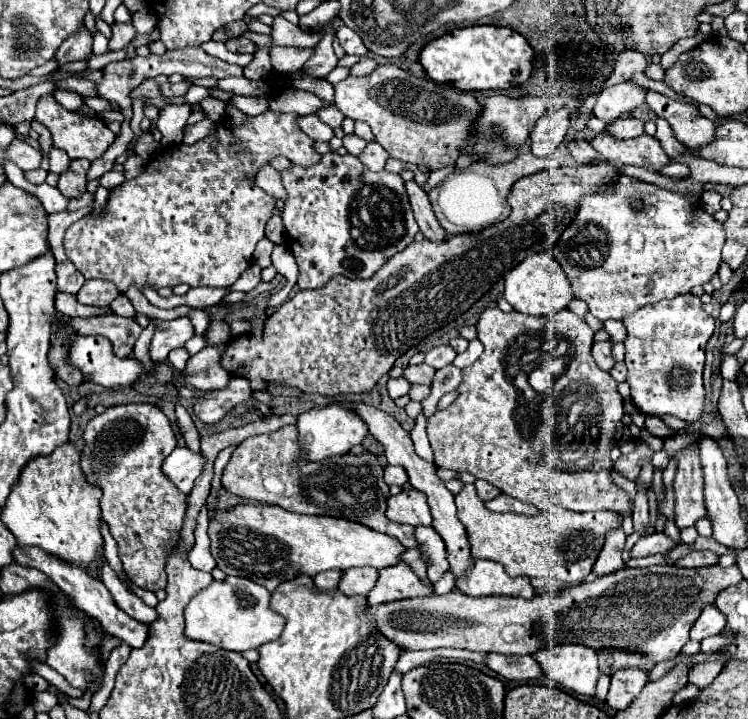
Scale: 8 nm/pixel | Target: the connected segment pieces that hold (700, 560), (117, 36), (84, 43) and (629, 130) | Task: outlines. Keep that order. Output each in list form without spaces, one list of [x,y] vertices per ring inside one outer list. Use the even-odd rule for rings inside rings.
[[[692,551],[686,557],[682,557],[680,561],[676,561],[678,567],[710,567],[716,563],[718,563],[718,555],[708,553],[708,551]]]
[[[114,23],[112,25],[112,39],[110,39],[110,51],[118,51],[118,49],[124,49],[136,35],[136,29],[130,23]]]
[[[82,27],[76,35],[68,37],[68,39],[60,45],[60,49],[56,51],[56,57],[54,57],[54,59],[58,61],[58,65],[66,65],[66,63],[70,63],[70,61],[82,61],[82,59],[86,59],[90,53],[92,53],[92,37],[90,37],[88,29]]]
[[[628,117],[628,119],[618,119],[610,129],[608,133],[612,133],[614,137],[620,137],[620,139],[632,139],[632,137],[638,137],[640,133],[644,133],[644,121],[636,119],[636,117]]]

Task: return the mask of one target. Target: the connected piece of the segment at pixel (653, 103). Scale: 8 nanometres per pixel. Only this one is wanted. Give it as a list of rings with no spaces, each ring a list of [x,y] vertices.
[[[648,91],[646,99],[648,99],[648,107],[658,117],[664,117],[670,123],[682,145],[690,149],[700,149],[714,141],[716,125],[710,119],[702,117],[696,105],[670,99],[656,91]]]

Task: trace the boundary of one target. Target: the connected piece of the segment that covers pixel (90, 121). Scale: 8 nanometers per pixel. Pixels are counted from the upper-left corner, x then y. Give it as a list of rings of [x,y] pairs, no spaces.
[[[52,93],[48,95],[42,95],[38,99],[38,105],[36,105],[36,115],[34,115],[36,121],[40,121],[42,125],[46,125],[52,133],[52,139],[54,139],[54,147],[58,149],[64,149],[68,153],[70,159],[88,159],[88,161],[94,161],[98,159],[110,145],[112,141],[116,139],[116,135],[106,127],[104,119],[96,117],[96,115],[82,115],[82,113],[74,113],[74,111],[68,111],[64,109]]]

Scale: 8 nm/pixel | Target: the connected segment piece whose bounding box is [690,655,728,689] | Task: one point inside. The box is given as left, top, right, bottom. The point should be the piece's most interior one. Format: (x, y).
(701, 675)

